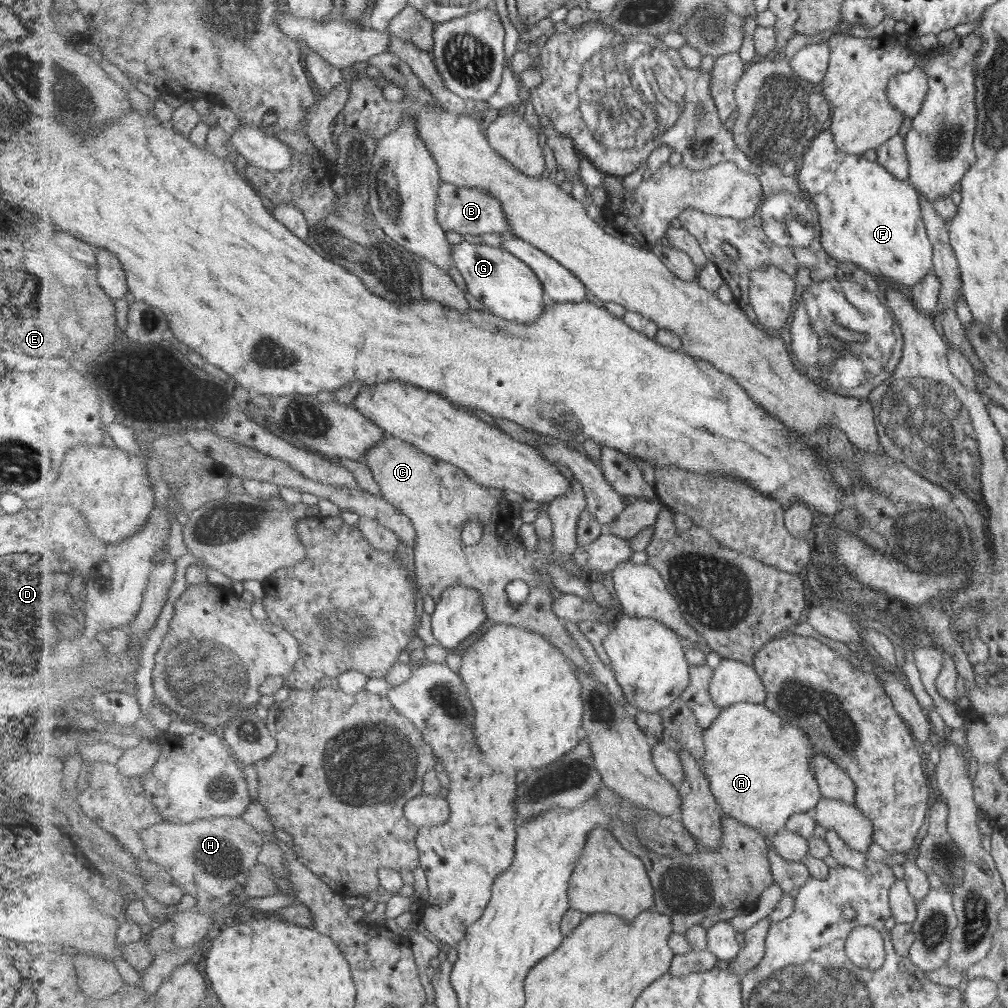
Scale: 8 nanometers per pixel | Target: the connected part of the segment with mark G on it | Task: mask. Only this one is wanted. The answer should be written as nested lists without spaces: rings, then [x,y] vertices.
[[[462,240],[453,246],[453,259],[470,294],[479,299],[491,313],[523,324],[537,321],[541,318],[541,313],[545,313],[545,308],[548,308],[549,299],[544,284],[528,263],[507,249]]]

